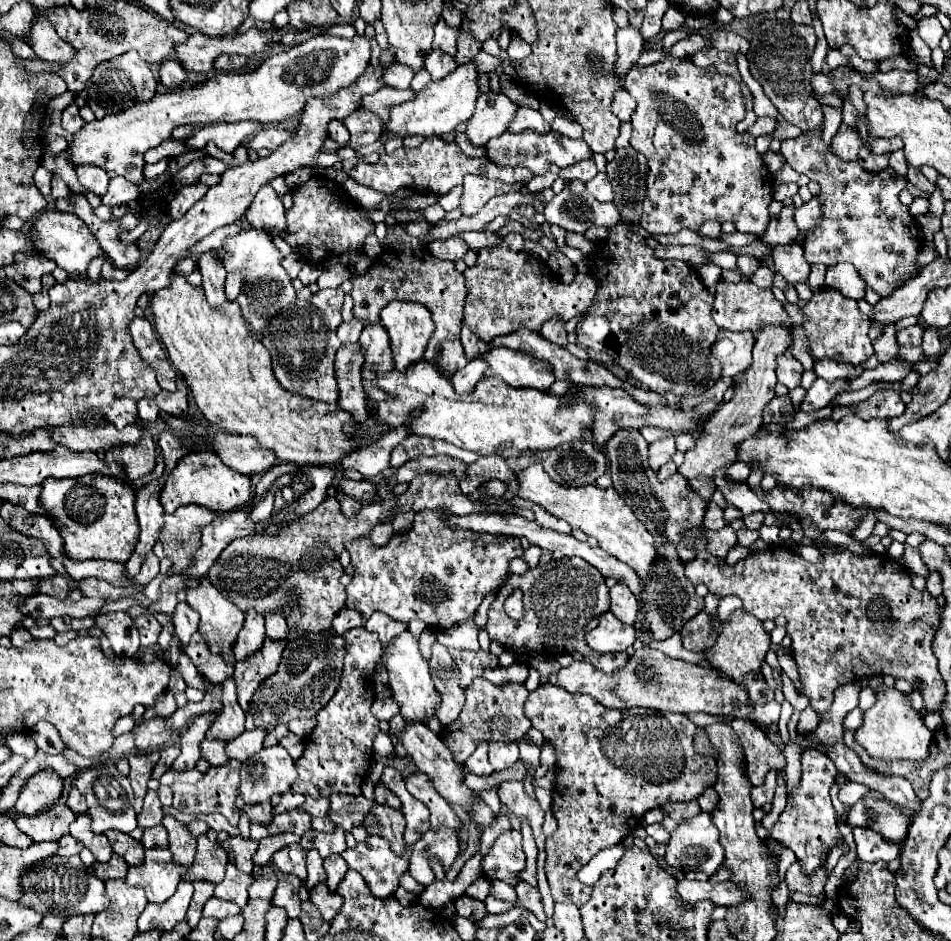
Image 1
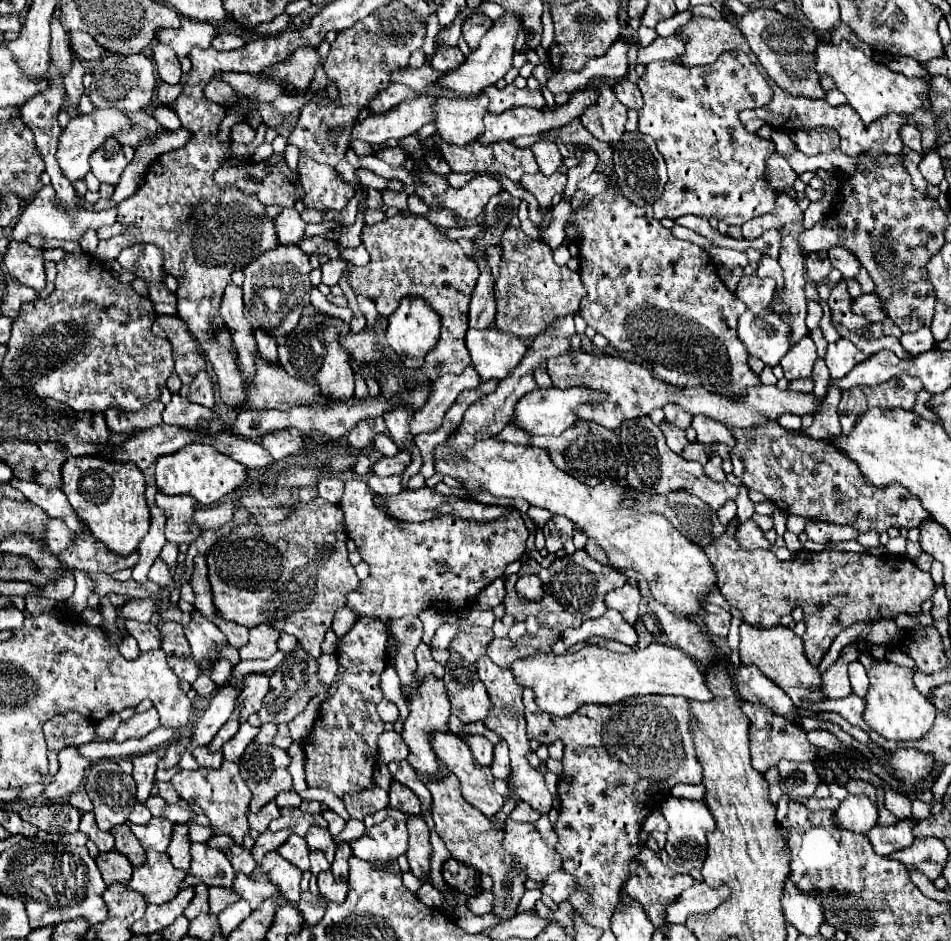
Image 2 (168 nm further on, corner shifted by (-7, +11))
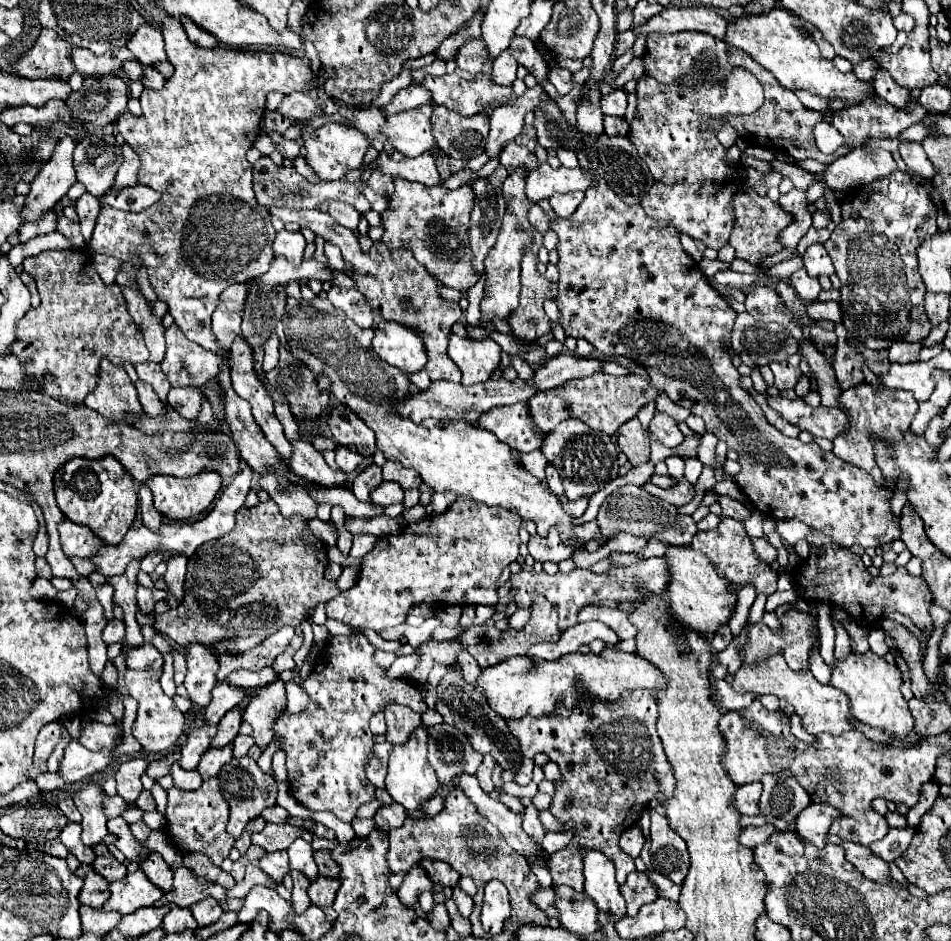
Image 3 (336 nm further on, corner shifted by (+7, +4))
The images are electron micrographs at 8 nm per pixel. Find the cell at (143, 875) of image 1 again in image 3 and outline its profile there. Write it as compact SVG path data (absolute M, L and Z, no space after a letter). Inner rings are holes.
M144 871L128 873L122 881L110 883L110 899L104 903L104 911L116 911L120 915L134 913L138 907L154 905L164 893L154 887Z

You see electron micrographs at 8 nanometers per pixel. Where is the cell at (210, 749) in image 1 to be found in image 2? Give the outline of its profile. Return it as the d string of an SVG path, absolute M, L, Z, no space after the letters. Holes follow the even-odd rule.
M206 746L196 748L196 752L192 752L192 754L194 754L194 758L198 760L198 764L202 768L220 768L220 762L224 758L222 752L208 752Z

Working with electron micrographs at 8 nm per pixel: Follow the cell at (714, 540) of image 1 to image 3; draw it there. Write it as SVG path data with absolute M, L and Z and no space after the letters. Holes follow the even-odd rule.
M752 539L752 543L754 543L756 553L758 553L766 563L772 563L772 561L778 559L778 549L772 547L766 539Z

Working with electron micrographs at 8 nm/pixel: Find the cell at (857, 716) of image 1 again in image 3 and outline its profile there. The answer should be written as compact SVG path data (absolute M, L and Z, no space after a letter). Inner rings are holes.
M826 601L818 603L818 631L820 631L820 655L822 659L834 667L834 627L830 623L830 611L832 605Z

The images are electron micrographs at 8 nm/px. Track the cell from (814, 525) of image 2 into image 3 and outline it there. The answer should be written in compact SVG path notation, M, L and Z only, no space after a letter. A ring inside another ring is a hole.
M786 519L786 521L778 521L776 523L776 529L778 529L778 535L786 541L786 543L790 543L790 545L796 545L796 541L800 541L800 539L806 539L806 535L808 535L808 525L804 525L802 521L798 521L798 519Z

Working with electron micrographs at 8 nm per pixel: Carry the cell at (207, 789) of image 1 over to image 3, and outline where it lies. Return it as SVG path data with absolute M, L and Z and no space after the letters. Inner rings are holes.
M218 779L204 781L196 791L182 791L172 787L168 791L168 807L166 807L166 833L170 835L170 841L186 853L202 851L204 855L210 855L212 863L220 867L220 863L228 857L230 849L234 847L234 839L230 833L226 833L228 823L228 803L224 801Z

